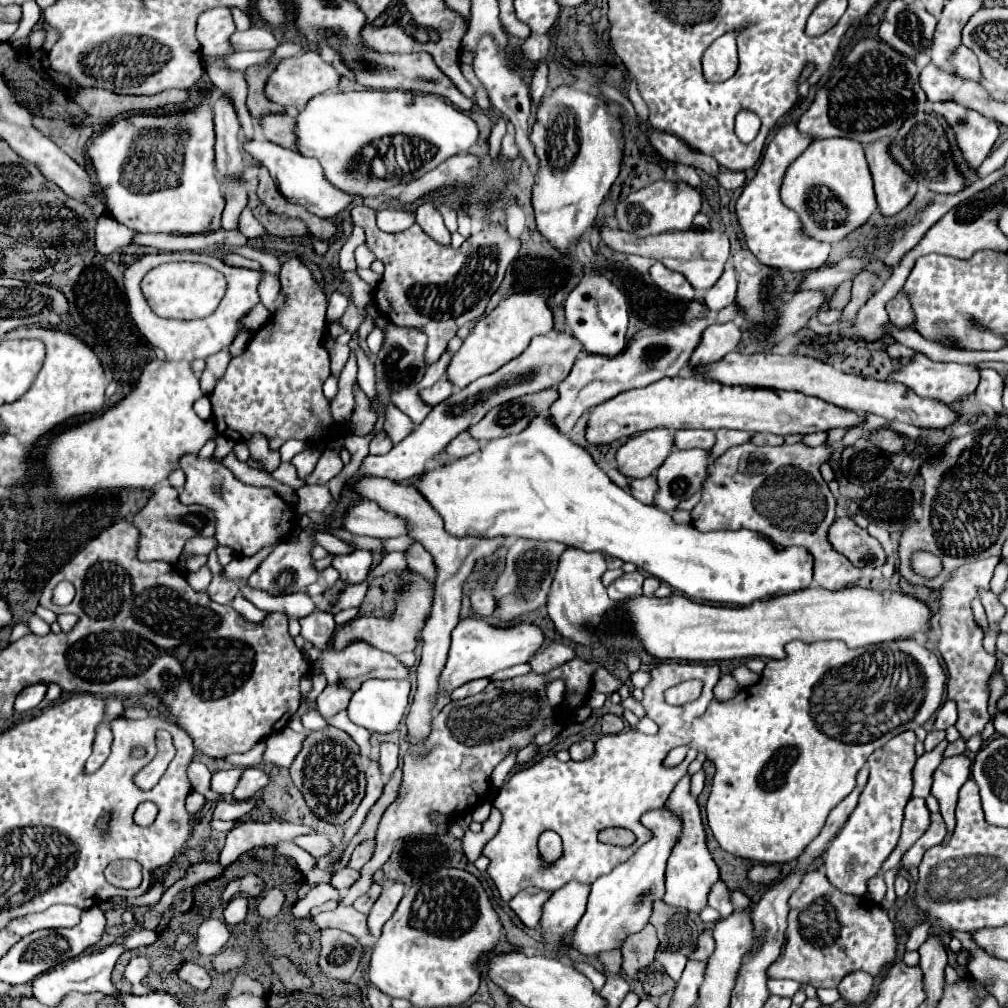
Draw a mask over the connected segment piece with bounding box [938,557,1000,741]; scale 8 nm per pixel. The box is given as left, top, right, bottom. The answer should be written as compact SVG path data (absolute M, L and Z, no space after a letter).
M988 557L982 561L974 561L974 563L964 563L950 575L950 579L942 587L942 599L940 599L942 637L940 637L938 649L944 657L946 667L948 667L946 693L948 693L948 699L956 701L956 705L958 705L956 727L958 727L964 741L968 741L976 733L982 733L984 725L990 719L990 715L986 711L986 707L988 707L988 679L996 667L996 657L986 653L986 649L982 647L984 635L982 635L982 629L974 621L972 599L976 597L978 587L990 587L988 583L992 579L992 573L994 573L994 567L998 561L1000 561L1000 557Z

